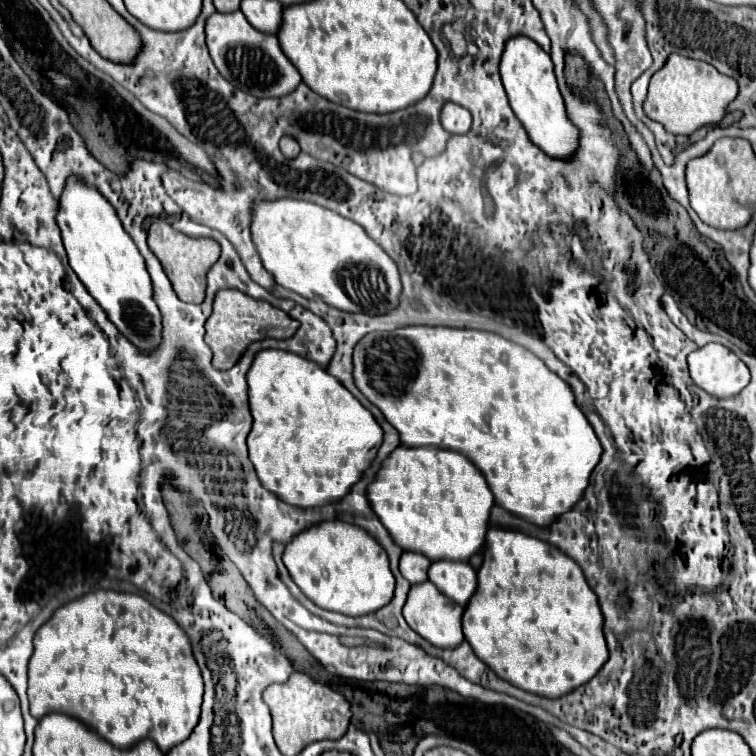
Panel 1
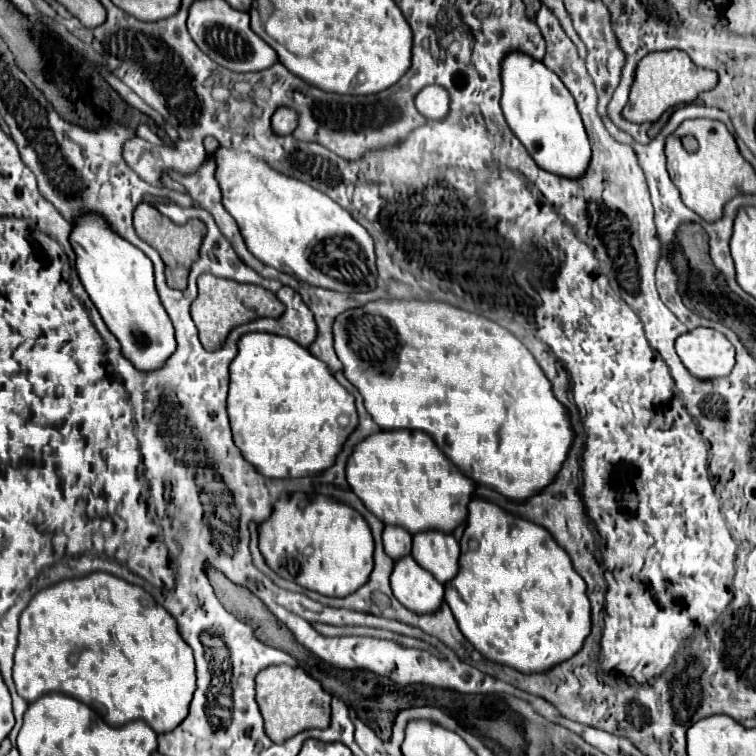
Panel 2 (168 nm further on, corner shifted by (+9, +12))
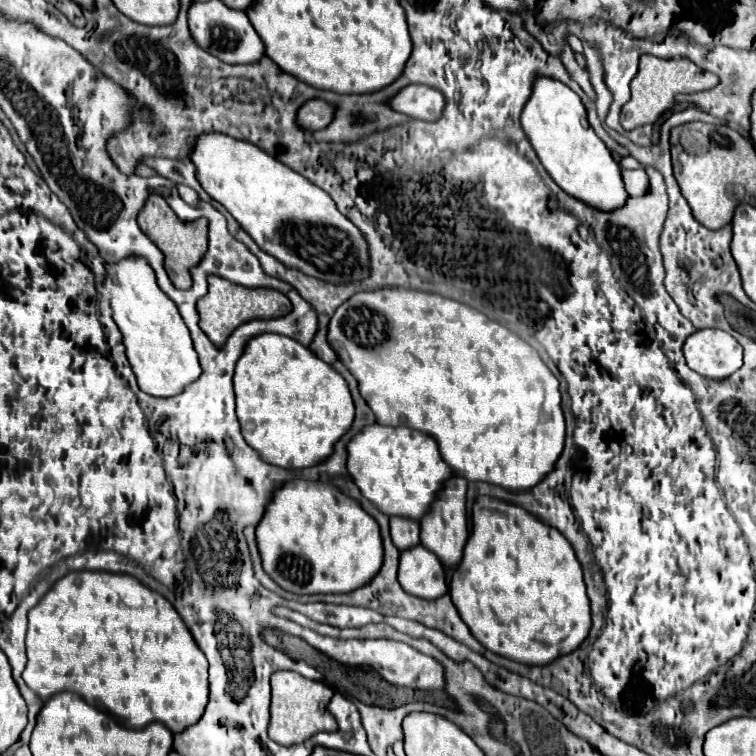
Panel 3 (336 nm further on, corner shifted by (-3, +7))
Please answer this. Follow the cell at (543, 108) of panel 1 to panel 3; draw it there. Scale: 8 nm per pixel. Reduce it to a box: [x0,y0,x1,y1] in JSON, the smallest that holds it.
[522,77,630,213]

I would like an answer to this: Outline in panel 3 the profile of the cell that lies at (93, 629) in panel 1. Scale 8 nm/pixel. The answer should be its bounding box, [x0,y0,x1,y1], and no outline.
[22,571,208,733]

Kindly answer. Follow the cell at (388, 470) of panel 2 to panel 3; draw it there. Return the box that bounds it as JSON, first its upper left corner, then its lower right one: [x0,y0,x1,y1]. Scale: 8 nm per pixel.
[348,425,452,521]

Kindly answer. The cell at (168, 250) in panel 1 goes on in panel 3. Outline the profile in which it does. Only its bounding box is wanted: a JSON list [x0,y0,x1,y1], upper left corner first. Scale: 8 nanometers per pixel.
[138,193,208,289]

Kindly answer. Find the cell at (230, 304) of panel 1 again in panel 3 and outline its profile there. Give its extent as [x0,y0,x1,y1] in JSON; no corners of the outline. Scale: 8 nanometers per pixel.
[196,275,292,345]

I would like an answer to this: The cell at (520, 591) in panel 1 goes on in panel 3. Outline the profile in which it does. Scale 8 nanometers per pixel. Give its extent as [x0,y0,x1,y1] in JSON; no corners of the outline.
[450,495,592,665]

